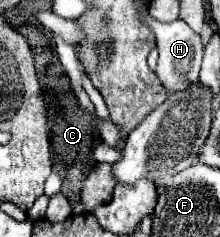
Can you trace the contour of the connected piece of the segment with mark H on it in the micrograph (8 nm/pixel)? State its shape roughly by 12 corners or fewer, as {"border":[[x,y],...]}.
{"border":[[145,16],[169,92],[199,80],[201,36],[183,20]]}

